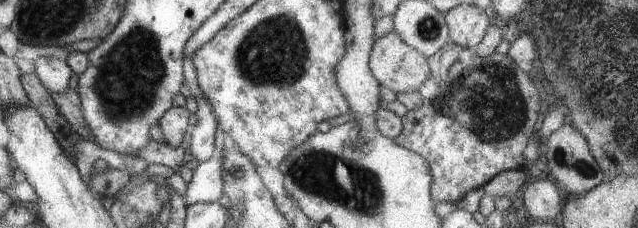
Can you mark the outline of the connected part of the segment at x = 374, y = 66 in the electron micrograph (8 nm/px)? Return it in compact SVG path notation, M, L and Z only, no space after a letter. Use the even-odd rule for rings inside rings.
M395 31L374 41L369 67L380 85L396 94L417 91L430 72L428 58L409 47Z

